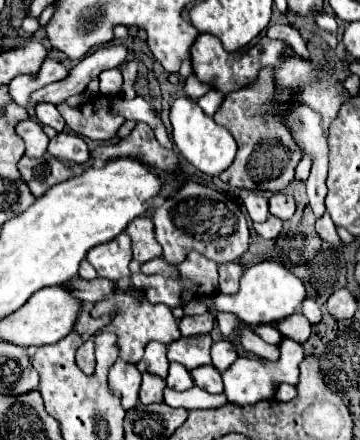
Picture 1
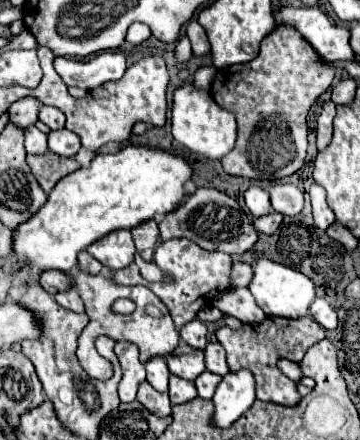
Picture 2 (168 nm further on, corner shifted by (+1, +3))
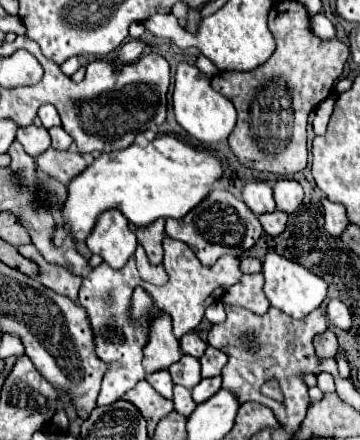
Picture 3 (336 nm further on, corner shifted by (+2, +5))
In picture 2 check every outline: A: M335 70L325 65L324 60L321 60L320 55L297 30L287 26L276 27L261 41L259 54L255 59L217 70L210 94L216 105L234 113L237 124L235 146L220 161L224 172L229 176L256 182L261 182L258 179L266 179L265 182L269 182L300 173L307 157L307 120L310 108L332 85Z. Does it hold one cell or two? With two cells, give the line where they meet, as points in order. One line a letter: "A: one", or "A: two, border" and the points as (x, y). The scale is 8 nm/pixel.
A: one

